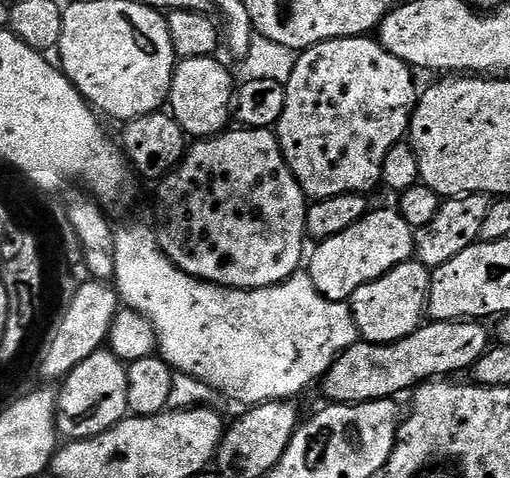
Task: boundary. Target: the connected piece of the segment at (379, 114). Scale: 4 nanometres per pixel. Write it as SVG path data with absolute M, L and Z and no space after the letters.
M368 35L330 39L311 45L299 54L294 73L284 86L286 107L282 107L282 119L278 119L274 132L305 198L319 199L347 193L368 195L375 185L381 184L380 168L382 159L386 159L386 151L405 140L412 124L412 113L418 100L418 88L412 76L412 66L402 63L398 55L390 55L379 40Z

